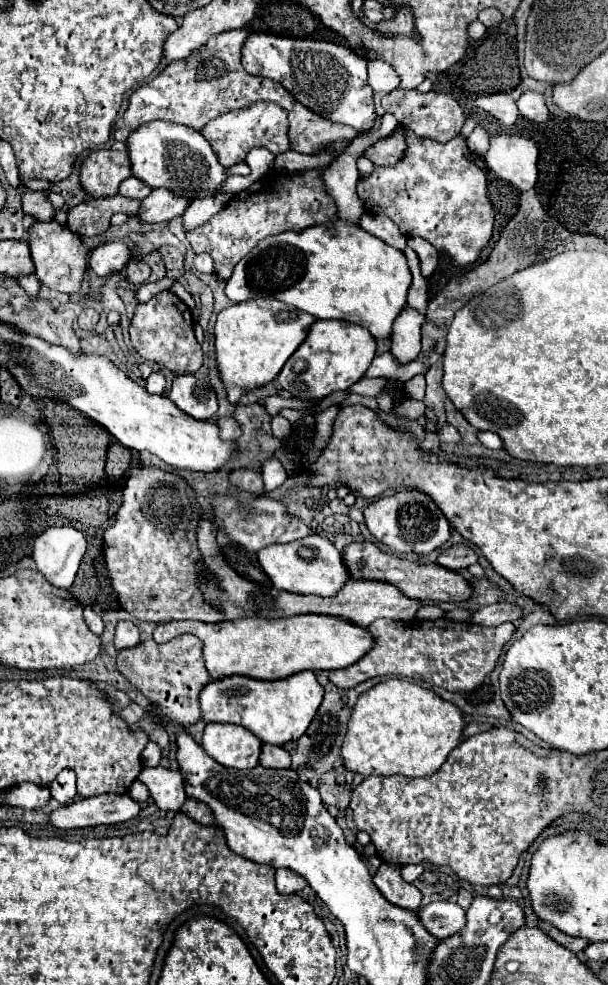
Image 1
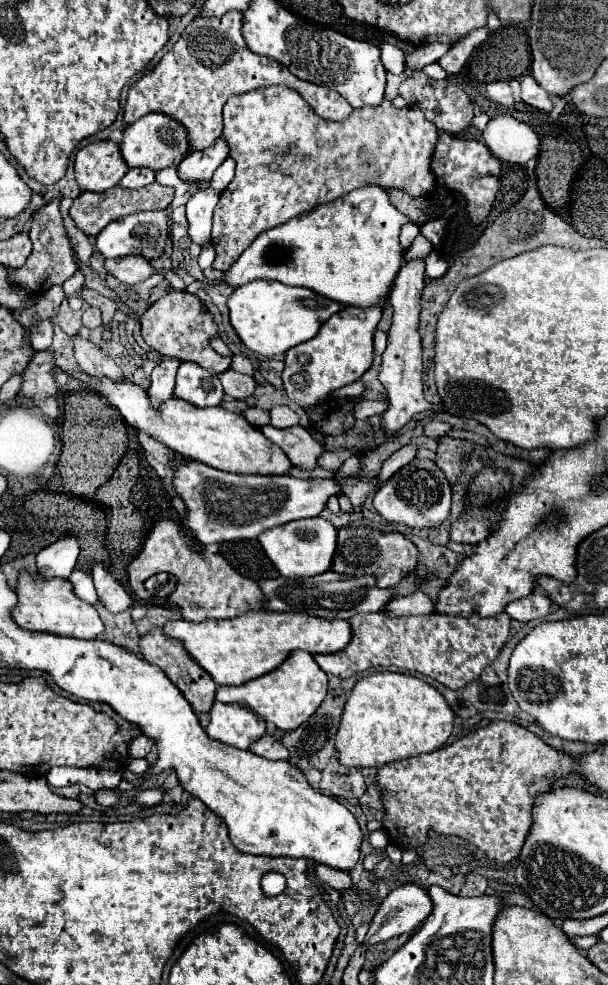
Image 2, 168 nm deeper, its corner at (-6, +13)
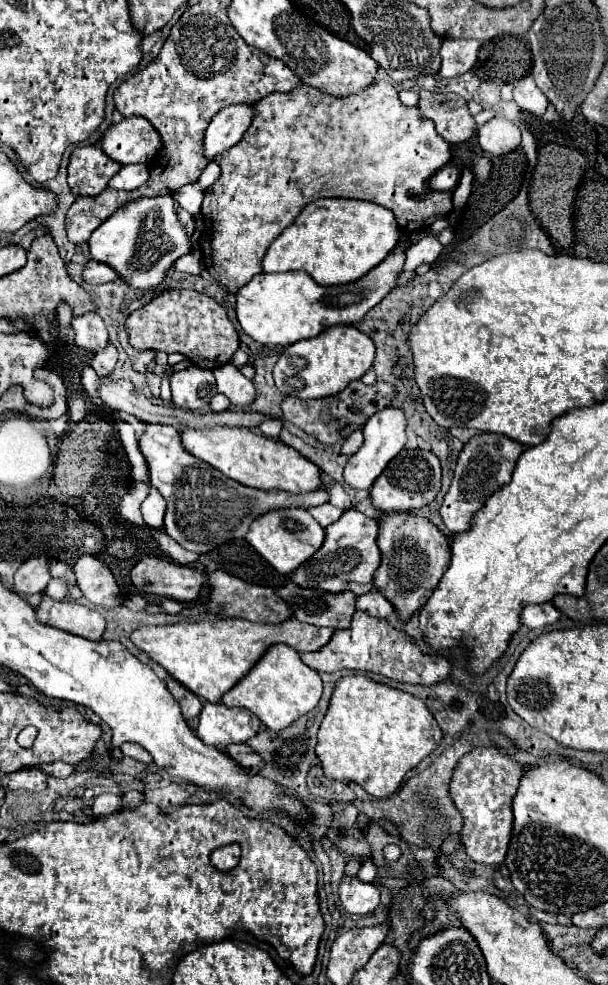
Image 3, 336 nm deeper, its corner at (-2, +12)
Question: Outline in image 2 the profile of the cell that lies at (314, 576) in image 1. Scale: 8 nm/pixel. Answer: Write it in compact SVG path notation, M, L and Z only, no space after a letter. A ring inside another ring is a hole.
M319 516L287 522L287 524L269 528L263 534L259 534L259 542L261 542L265 554L275 564L279 574L285 578L305 578L305 576L315 576L315 574L327 572L331 568L335 540L337 540L337 530L333 528L333 524L329 520L319 518Z

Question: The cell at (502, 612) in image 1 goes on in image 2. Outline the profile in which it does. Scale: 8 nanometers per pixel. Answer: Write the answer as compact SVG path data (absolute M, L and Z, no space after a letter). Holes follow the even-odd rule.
M533 592L521 600L511 602L505 612L519 622L529 622L529 620L537 620L537 618L545 618L551 612L551 600L539 592Z

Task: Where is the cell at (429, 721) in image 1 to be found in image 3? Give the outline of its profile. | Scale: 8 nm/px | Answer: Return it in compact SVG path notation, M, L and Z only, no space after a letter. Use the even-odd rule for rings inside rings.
M349 675L343 677L335 687L331 705L325 713L325 719L321 721L317 737L319 743L315 747L315 753L321 759L323 771L329 779L355 781L369 795L387 797L395 793L403 775L411 767L415 767L423 757L427 757L433 749L441 745L443 731L439 729L439 725L435 725L433 713L427 709L427 705L423 705L423 701L419 701L419 697L411 697L411 693L377 683L363 675Z

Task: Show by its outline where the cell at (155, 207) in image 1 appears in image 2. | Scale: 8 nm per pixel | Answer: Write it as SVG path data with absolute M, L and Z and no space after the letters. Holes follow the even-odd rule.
M219 136L209 148L193 152L191 156L185 156L185 160L179 164L179 178L183 182L201 182L209 180L217 166L225 162L229 156L229 146L223 136Z

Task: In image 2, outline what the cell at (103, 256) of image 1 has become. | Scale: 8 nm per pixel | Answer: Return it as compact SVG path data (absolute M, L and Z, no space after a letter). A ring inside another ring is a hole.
M149 210L149 212L133 212L125 218L119 218L111 224L107 224L95 240L97 250L105 256L105 258L117 258L117 256L125 256L125 254L133 254L133 256L143 256L145 260L153 262L157 258L161 258L167 252L167 240L169 240L169 216L167 210Z

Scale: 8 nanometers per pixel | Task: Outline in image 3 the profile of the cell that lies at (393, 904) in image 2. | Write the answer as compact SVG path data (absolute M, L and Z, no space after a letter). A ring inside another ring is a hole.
M345 875L339 883L339 899L347 913L369 915L379 907L379 889L373 883Z

